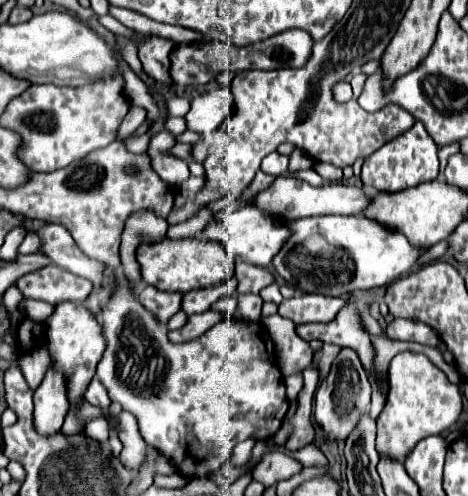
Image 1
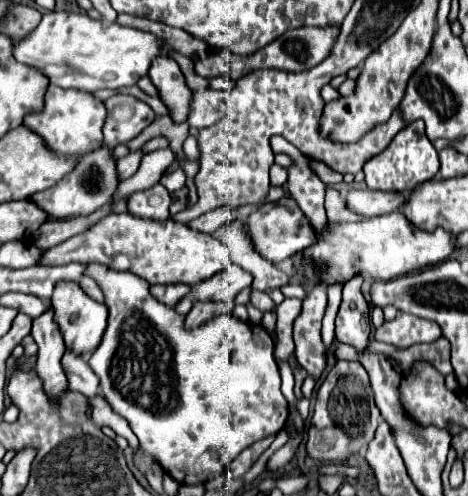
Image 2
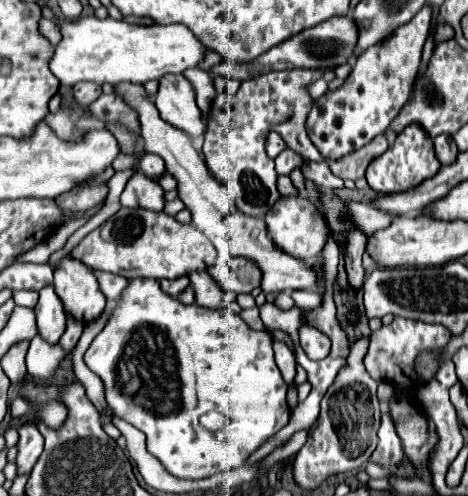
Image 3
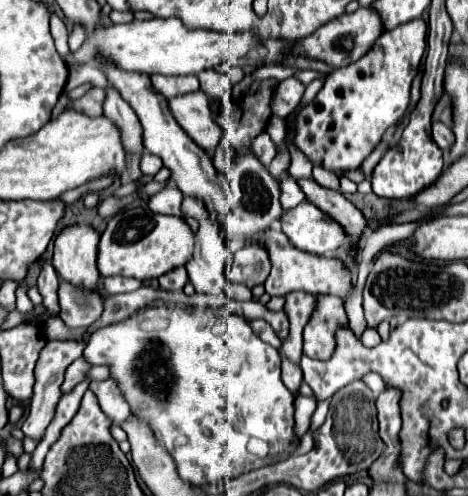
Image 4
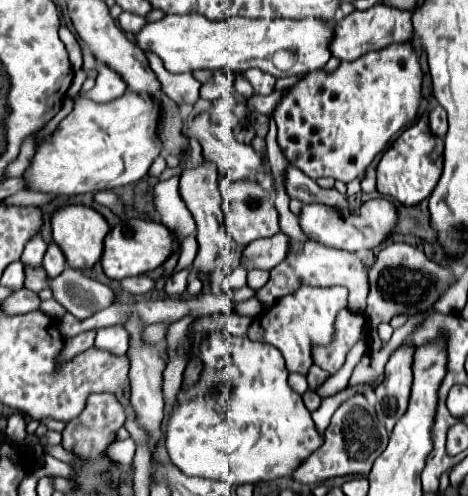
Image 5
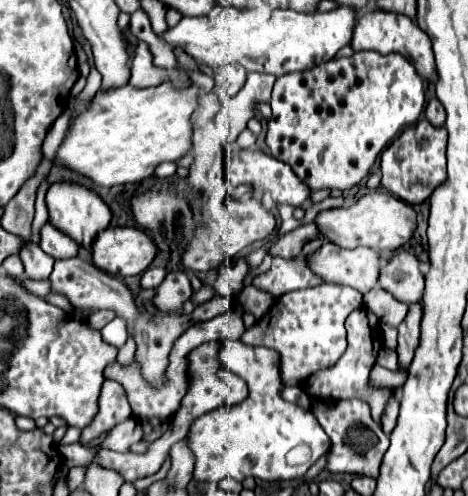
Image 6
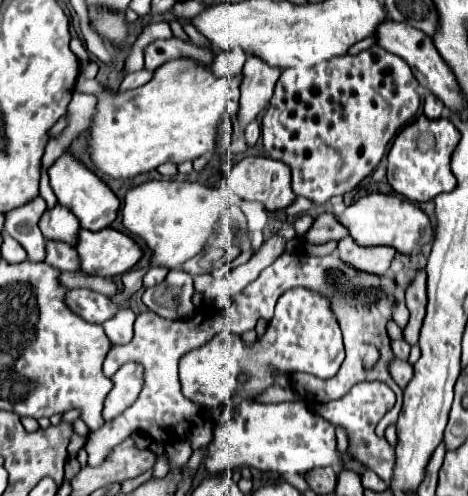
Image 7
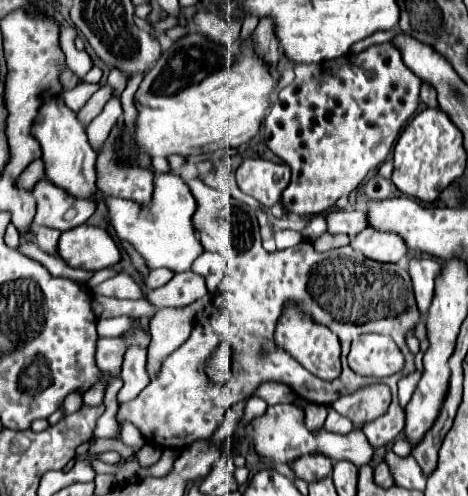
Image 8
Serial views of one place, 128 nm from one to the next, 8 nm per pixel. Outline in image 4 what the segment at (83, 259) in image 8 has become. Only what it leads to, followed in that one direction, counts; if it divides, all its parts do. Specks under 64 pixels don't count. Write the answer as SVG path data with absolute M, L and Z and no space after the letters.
M146 206L124 208L112 216L100 234L96 264L102 276L130 276L154 280L172 268L184 266L194 254L194 232L180 216L156 214Z

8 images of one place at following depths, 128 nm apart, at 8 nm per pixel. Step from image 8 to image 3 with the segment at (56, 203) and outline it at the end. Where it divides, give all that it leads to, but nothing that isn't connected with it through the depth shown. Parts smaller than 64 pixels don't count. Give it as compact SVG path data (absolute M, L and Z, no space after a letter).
M52 286L40 290L40 300L34 310L36 310L38 336L42 336L50 344L56 344L66 330L66 314Z

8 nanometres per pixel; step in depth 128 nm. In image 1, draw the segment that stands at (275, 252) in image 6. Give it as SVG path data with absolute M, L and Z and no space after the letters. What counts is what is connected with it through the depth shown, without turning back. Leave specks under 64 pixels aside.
M230 278L228 282L222 282L222 284L216 284L212 288L200 288L200 290L192 290L192 292L186 292L184 298L182 298L182 310L192 316L192 314L200 314L200 312L206 312L210 310L210 306L224 298L226 294L232 294L236 290L238 282L236 278Z

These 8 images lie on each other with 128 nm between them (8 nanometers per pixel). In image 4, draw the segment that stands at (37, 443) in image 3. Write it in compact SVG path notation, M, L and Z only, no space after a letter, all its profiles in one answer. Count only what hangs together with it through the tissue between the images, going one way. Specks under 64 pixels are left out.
M48 340L44 350L40 350L40 360L36 362L36 384L34 384L34 396L30 402L30 414L24 420L24 424L20 426L20 430L24 432L24 436L32 438L32 440L42 440L46 426L50 424L52 416L54 416L54 408L62 396L60 386L64 382L64 370L68 368L68 364L72 364L76 358L82 356L84 344L80 340Z

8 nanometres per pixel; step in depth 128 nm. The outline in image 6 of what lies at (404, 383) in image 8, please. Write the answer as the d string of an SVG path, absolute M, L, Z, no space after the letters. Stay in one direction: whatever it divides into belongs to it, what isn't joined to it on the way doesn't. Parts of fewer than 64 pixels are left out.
M382 348L378 352L378 360L376 360L380 366L388 368L388 370L398 370L398 358L396 358L396 352L390 350L390 348Z

